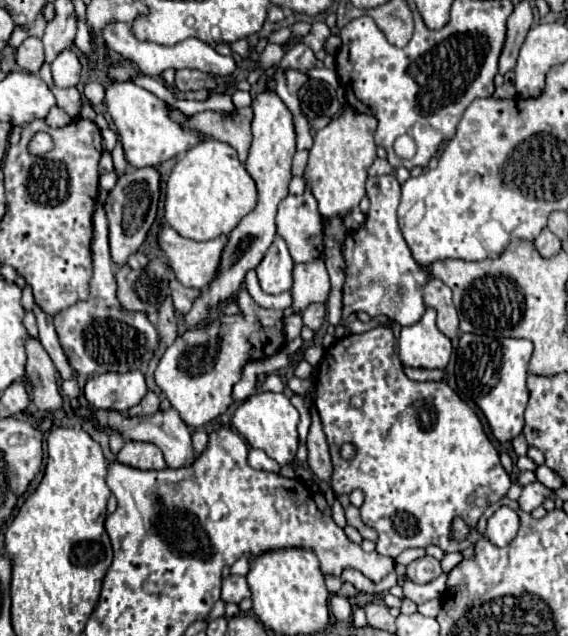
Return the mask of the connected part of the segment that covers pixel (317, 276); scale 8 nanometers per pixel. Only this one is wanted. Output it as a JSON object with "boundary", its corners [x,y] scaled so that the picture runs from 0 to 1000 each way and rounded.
{"boundary":[[[565,404],[516,420],[516,486],[530,492],[548,476],[572,476],[583,461],[583,442]]]}

